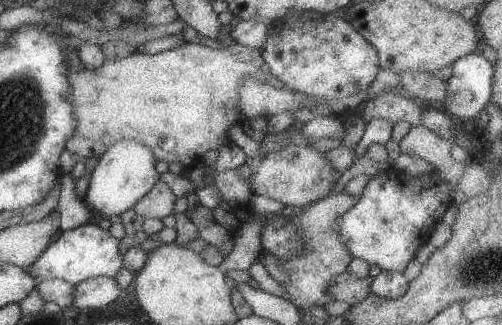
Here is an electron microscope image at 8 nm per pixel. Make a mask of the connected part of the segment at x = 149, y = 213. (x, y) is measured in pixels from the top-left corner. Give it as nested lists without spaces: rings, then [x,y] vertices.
[[[157,181],[147,194],[133,205],[133,210],[143,218],[161,220],[173,214],[176,197],[165,183]]]

